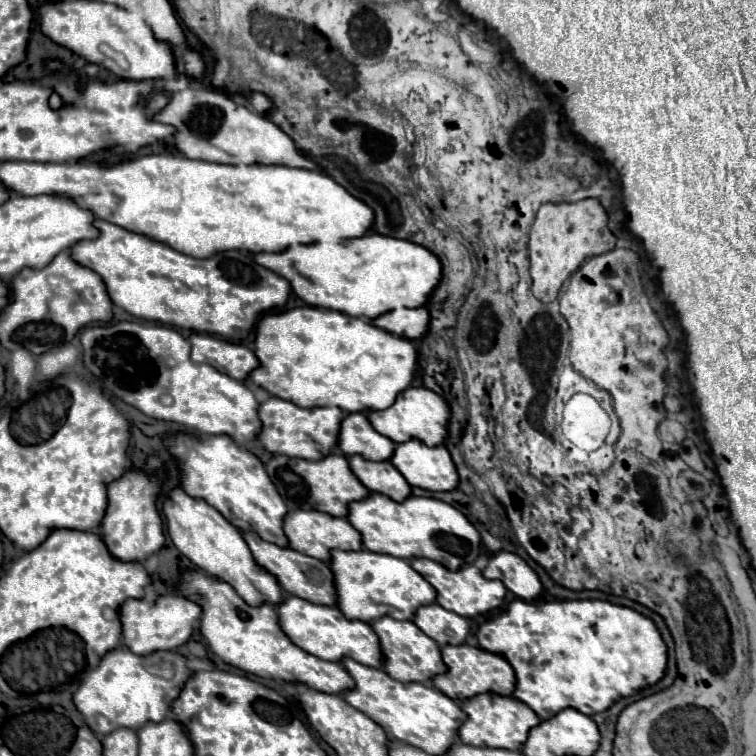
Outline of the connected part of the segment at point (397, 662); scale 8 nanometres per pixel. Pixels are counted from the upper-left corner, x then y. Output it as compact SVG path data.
M389 616L377 618L371 622L375 634L381 642L383 652L383 670L399 682L429 682L433 676L443 674L447 666L441 660L441 652L435 640L423 634L411 620L395 620Z

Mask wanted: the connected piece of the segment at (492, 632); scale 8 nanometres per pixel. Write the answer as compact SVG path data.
M517 598L497 618L479 626L477 642L481 650L499 654L513 666L517 678L513 698L527 704L541 720L549 720L565 708L575 708L587 716L603 712L617 698L631 696L639 688L659 682L667 666L667 646L661 640L653 620L631 608L615 606L607 600L531 604Z

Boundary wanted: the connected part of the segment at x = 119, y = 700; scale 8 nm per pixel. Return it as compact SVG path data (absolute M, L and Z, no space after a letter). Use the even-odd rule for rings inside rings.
M125 646L111 650L103 656L97 670L81 682L79 690L73 694L73 702L77 710L83 714L87 726L97 734L105 736L121 726L129 726L129 730L139 730L145 722L163 722L169 714L171 702L181 694L183 684L191 672L185 666L185 658L175 652L155 652L147 658L133 654ZM167 662L173 666L173 678L161 678L149 672L149 666L159 666Z

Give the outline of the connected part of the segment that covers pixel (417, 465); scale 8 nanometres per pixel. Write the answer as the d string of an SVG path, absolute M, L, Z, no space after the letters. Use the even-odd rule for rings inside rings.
M407 440L395 446L391 462L409 486L443 492L453 490L459 482L455 464L445 446L429 448L421 440Z

